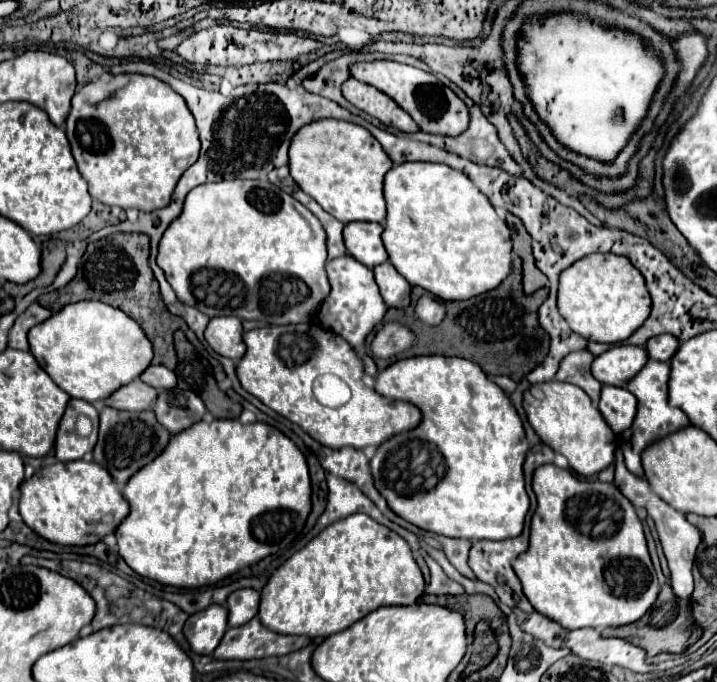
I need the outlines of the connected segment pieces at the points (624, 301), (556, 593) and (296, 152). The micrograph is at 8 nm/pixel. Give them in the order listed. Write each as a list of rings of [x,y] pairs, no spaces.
[[[593,253],[575,261],[561,273],[557,309],[569,327],[587,341],[593,339],[597,343],[619,343],[639,329],[649,317],[651,297],[643,275],[627,257]]]
[[[551,463],[535,469],[531,487],[537,495],[537,509],[531,517],[531,541],[527,553],[521,553],[513,561],[513,569],[533,609],[567,629],[593,627],[601,631],[605,627],[619,627],[641,619],[655,603],[659,583],[635,507],[613,483],[581,481],[571,471],[559,469]]]
[[[311,121],[291,137],[289,171],[297,185],[341,223],[385,221],[383,175],[393,167],[379,141],[363,127],[341,121]]]

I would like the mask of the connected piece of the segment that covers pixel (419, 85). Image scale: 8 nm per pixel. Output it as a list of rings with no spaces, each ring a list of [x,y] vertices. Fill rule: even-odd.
[[[367,61],[367,63],[351,63],[349,65],[351,77],[359,79],[361,83],[373,85],[393,101],[399,103],[403,111],[407,111],[419,125],[419,129],[427,133],[441,133],[441,135],[461,135],[469,125],[469,111],[465,103],[445,87],[433,73],[425,73],[417,67],[395,63],[395,61]]]

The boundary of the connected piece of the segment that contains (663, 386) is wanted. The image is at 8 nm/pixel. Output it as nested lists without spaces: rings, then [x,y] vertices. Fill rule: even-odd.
[[[647,361],[647,365],[629,381],[627,389],[637,397],[637,415],[633,419],[633,425],[629,429],[629,437],[625,437],[625,433],[621,435],[621,453],[623,453],[623,461],[625,461],[625,467],[635,473],[635,475],[643,475],[643,469],[641,469],[641,451],[655,439],[661,439],[669,433],[675,433],[679,431],[681,427],[687,427],[689,425],[689,419],[687,415],[677,409],[677,407],[671,407],[667,403],[667,379],[669,379],[669,363],[661,363],[661,361]]]

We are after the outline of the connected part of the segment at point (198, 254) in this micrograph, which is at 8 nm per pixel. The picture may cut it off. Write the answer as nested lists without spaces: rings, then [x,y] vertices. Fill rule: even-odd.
[[[233,179],[191,189],[181,215],[163,233],[157,255],[157,265],[183,303],[199,309],[207,317],[233,315],[269,325],[307,323],[311,319],[329,295],[325,261],[325,231],[317,217],[267,179]]]

